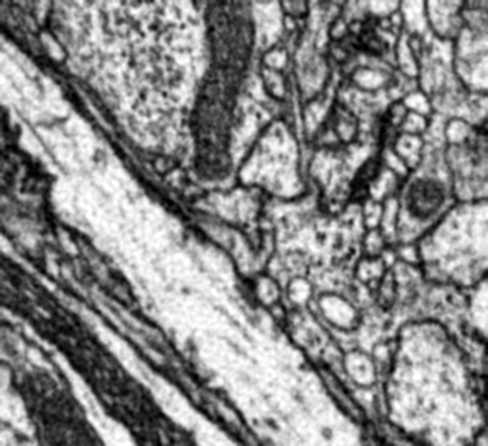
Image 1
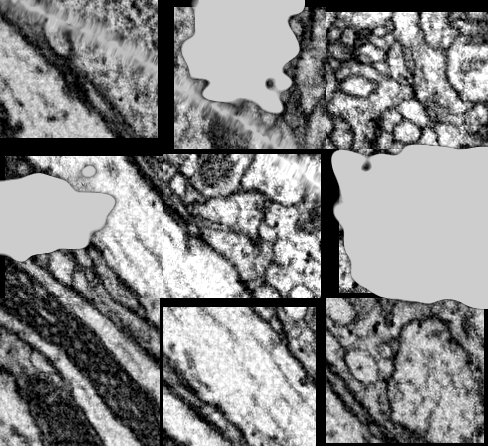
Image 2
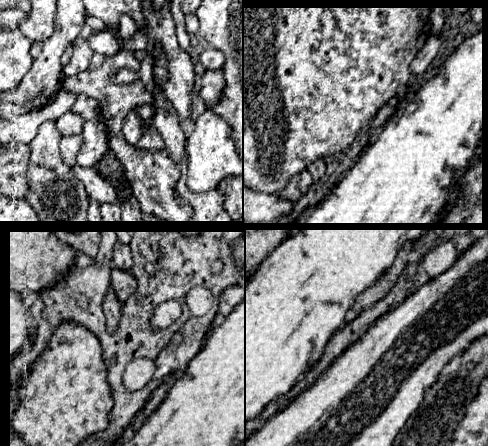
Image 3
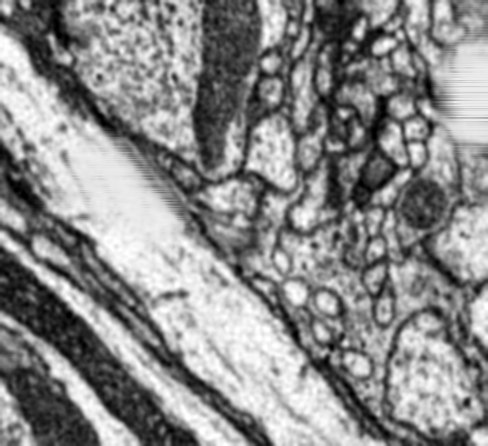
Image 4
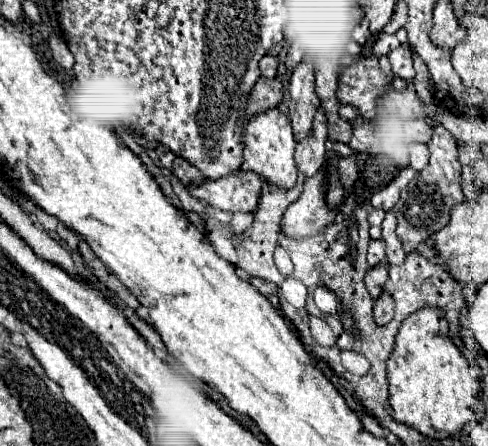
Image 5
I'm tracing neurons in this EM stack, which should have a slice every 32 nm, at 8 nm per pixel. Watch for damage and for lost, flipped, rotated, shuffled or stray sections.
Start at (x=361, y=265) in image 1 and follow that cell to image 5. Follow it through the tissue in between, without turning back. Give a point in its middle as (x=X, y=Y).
(x=375, y=279)

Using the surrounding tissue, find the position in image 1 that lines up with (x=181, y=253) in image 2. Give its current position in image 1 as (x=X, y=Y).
(x=179, y=244)

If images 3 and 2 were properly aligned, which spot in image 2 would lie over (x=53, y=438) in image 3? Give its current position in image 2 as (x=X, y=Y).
(x=446, y=428)

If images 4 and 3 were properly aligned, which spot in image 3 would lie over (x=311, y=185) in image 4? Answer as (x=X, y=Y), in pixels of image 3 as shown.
(x=173, y=183)

